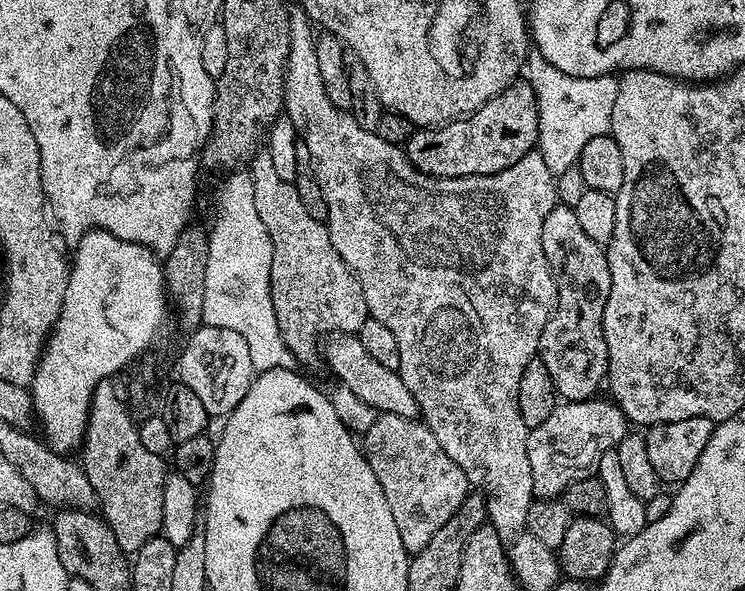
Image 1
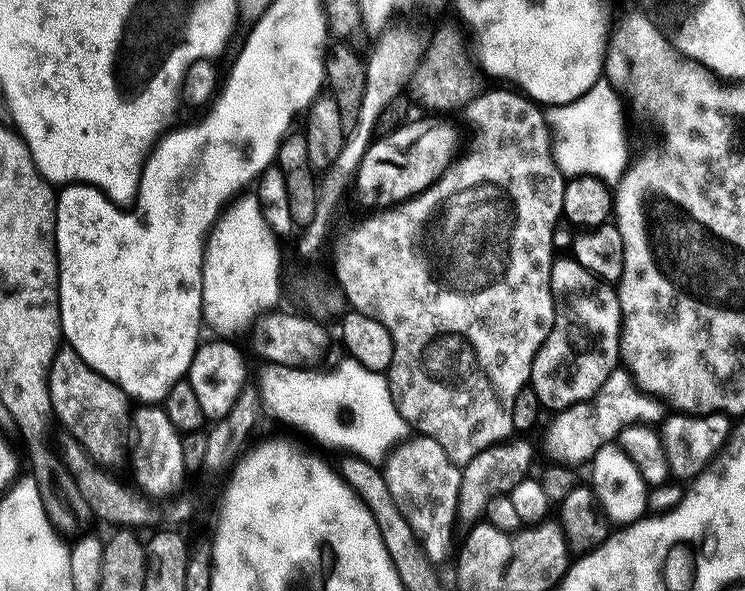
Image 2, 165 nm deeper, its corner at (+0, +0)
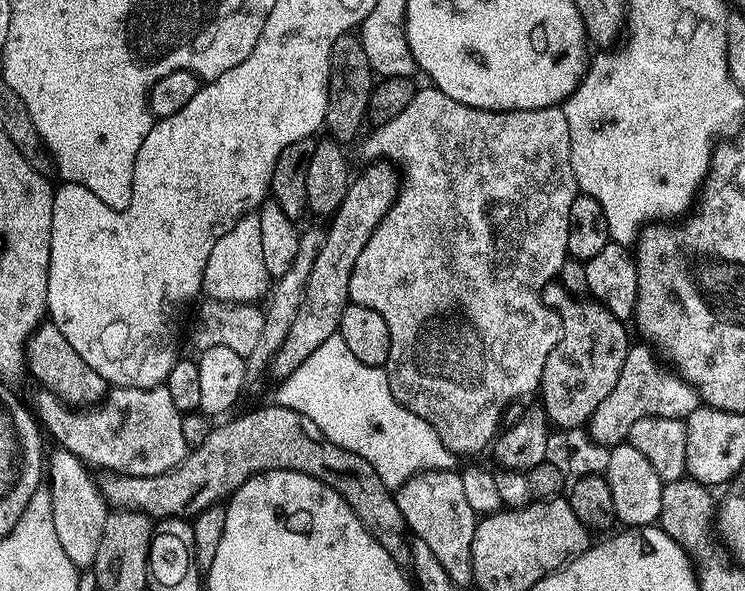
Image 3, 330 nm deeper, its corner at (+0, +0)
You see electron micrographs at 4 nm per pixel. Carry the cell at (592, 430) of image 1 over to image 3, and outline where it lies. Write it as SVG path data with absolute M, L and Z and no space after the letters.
M639 343L629 347L626 362L622 362L622 374L618 374L618 382L614 382L614 390L602 398L602 406L598 406L592 415L590 435L603 446L625 443L630 434L630 426L634 426L634 422L639 422L641 418L657 416L684 420L695 408L701 407L702 401L695 386L671 367L663 368L655 347Z

